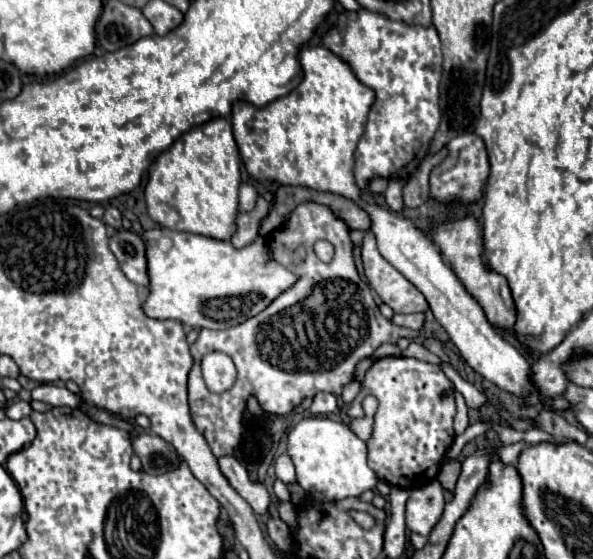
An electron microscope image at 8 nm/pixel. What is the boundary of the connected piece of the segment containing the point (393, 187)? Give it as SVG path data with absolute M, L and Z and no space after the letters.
M390 180L388 190L386 190L386 204L390 204L390 210L402 212L404 202L402 202L402 180Z

